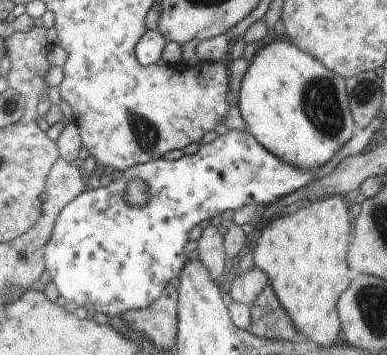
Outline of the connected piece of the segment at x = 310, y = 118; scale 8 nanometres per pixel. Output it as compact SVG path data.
M286 37L273 38L249 61L238 107L247 131L264 149L297 168L322 167L353 136L345 79Z

